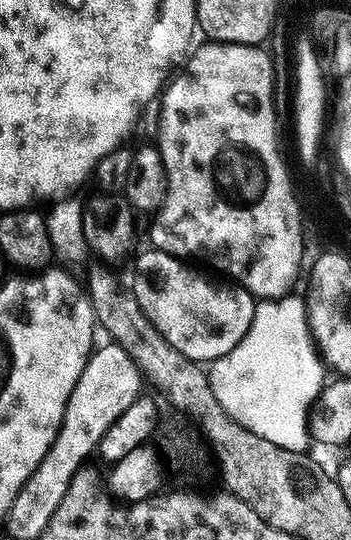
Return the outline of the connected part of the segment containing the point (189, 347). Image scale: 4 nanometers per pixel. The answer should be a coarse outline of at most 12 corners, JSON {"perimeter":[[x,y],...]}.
{"perimeter":[[160,249],[130,292],[182,355],[211,363],[246,335],[257,298]]}

